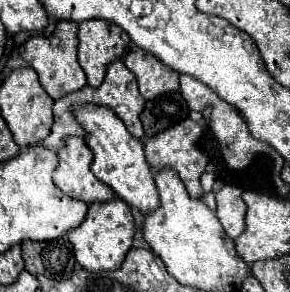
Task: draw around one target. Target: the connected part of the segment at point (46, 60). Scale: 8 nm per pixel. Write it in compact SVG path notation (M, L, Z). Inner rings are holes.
M61 20L61 22L57 22L51 36L33 36L33 38L29 38L19 48L19 56L29 66L35 68L35 72L39 74L39 82L41 82L43 90L53 100L59 100L65 94L77 92L79 88L83 88L87 84L85 82L85 72L81 70L79 62L77 62L77 24L75 22Z

